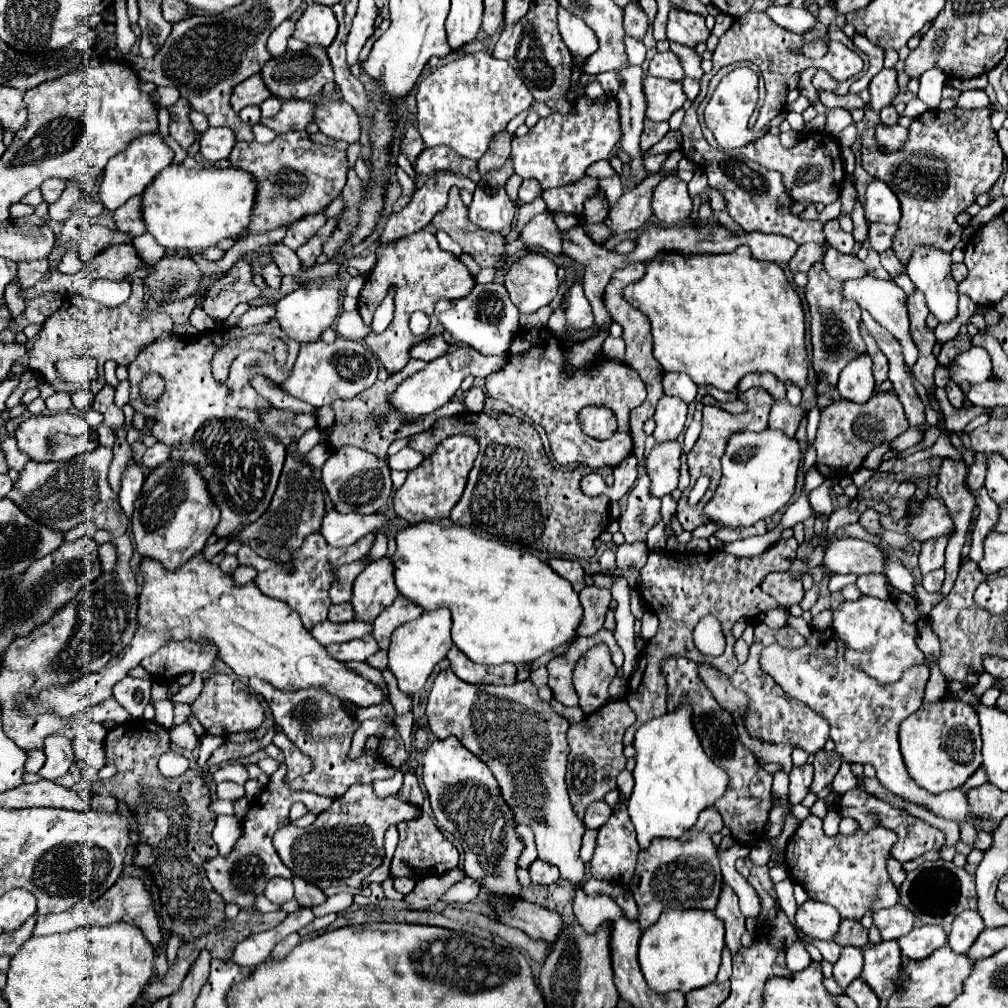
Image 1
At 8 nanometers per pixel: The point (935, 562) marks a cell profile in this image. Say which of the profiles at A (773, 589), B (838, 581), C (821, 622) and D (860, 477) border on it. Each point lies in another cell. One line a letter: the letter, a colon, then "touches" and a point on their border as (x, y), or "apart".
A: apart
B: apart
C: apart
D: apart

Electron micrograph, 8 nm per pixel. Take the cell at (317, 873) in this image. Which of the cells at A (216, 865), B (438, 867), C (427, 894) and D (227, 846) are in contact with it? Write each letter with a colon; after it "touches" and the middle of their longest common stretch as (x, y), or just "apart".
A: touches (278, 853)
B: touches (409, 820)
C: apart
D: apart

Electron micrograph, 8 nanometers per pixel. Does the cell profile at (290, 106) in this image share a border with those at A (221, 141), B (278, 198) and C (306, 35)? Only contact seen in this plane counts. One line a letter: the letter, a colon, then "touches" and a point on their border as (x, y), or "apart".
A: apart
B: touches (291, 130)
C: apart

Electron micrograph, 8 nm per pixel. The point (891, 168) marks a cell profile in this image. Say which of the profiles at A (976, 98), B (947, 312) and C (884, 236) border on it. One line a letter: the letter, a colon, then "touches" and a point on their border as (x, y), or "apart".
A: touches (974, 108)
B: touches (924, 243)
C: touches (892, 236)

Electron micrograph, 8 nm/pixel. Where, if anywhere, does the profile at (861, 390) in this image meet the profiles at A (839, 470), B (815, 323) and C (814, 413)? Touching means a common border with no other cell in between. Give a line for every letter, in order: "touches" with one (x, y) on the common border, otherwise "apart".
A: touches (857, 402)
B: touches (848, 363)
C: apart

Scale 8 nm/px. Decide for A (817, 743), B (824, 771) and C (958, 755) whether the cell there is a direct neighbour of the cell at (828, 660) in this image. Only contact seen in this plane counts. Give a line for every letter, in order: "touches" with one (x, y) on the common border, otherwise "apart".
A: touches (806, 706)
B: touches (838, 754)
C: touches (906, 766)

